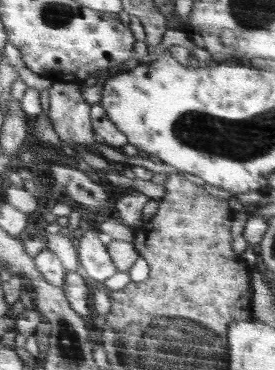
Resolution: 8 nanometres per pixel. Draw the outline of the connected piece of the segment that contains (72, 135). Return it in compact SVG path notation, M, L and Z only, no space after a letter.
M54 83L49 93L51 94L51 105L48 115L59 133L62 146L69 150L70 147L73 147L73 143L80 143L86 145L88 149L92 149L92 145L96 141L93 105L86 101L81 84Z

